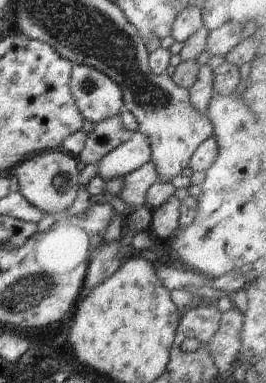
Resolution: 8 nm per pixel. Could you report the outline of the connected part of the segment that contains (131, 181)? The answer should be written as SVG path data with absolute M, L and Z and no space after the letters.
M149 161L124 177L119 197L125 201L127 212L141 206L147 206L147 190L158 181L155 168L154 163Z

